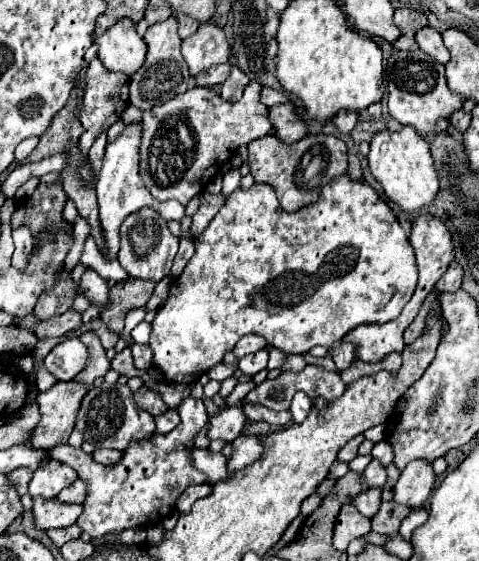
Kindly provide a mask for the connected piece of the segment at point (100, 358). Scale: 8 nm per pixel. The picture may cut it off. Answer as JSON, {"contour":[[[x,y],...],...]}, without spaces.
{"contour":[[[85,332],[80,336],[80,340],[86,344],[88,348],[88,362],[84,366],[84,370],[74,378],[76,382],[84,382],[88,386],[92,386],[92,382],[100,376],[104,376],[110,370],[110,360],[106,358],[106,350],[98,338],[96,332]]]}

